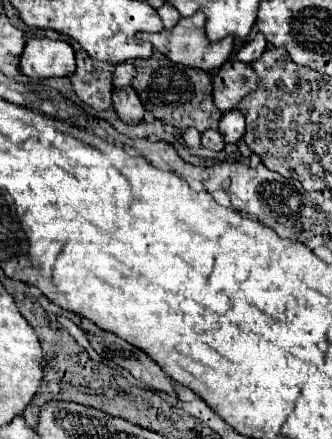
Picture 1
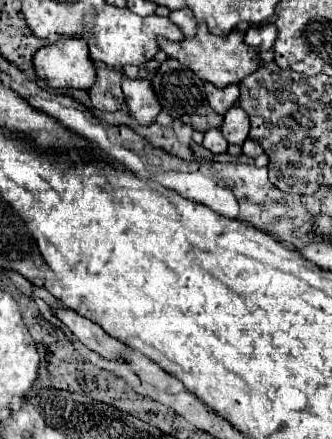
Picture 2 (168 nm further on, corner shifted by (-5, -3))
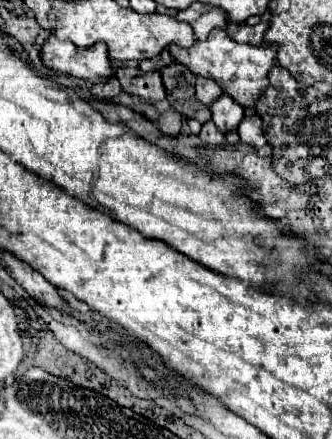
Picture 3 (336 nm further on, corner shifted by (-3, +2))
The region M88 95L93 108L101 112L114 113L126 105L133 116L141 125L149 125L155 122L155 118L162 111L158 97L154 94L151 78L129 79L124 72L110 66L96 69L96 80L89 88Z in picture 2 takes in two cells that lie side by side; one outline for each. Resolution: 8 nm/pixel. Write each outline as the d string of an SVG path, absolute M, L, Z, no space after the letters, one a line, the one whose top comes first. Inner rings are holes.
M110 66L96 69L96 80L88 95L93 108L101 112L114 113L125 105L122 82L124 72Z
M124 76L122 90L130 115L141 125L154 123L162 108L157 95L154 94L151 78L129 79Z

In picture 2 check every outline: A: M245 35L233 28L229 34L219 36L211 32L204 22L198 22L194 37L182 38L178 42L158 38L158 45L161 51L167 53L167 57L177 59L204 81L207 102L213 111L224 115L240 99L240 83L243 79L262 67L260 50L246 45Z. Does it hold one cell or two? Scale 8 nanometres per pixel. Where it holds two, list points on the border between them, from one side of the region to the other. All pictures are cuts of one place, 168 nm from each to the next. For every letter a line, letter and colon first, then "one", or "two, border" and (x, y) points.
A: two, border (204, 82), (210, 82), (218, 88), (234, 83), (239, 84)

